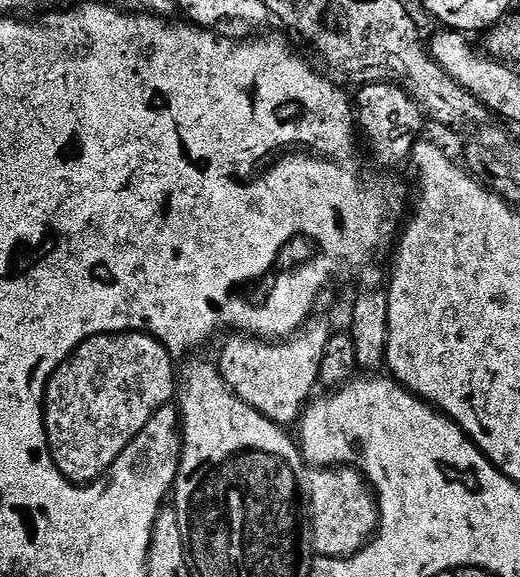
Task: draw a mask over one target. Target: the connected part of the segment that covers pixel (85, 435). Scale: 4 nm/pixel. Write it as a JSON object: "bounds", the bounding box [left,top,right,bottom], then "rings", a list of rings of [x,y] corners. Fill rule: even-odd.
{"bounds":[43,332,175,486],"rings":[[[118,332],[90,336],[54,371],[43,412],[50,453],[66,480],[85,486],[115,464],[152,416],[175,399],[174,364],[170,351],[154,336]]]}

